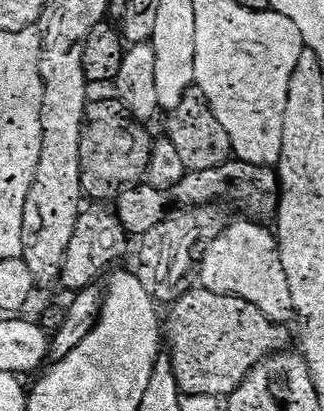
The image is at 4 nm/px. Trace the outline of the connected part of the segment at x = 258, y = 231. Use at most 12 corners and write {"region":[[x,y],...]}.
{"region":[[239,218],[203,249],[197,280],[295,319],[279,242]]}

